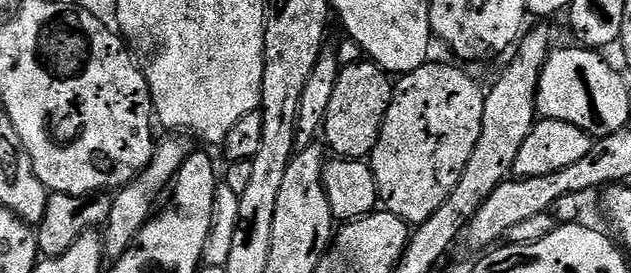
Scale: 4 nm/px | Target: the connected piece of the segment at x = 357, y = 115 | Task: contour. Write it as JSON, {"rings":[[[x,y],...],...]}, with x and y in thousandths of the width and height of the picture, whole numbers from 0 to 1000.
{"rings":[[[572,216],[537,249],[526,366],[520,377],[520,421],[510,454],[510,487],[517,502],[515,542],[531,579],[552,590],[585,579],[596,538],[605,454],[615,421],[615,392],[624,359],[624,315],[620,271],[610,267],[585,216]]]}

